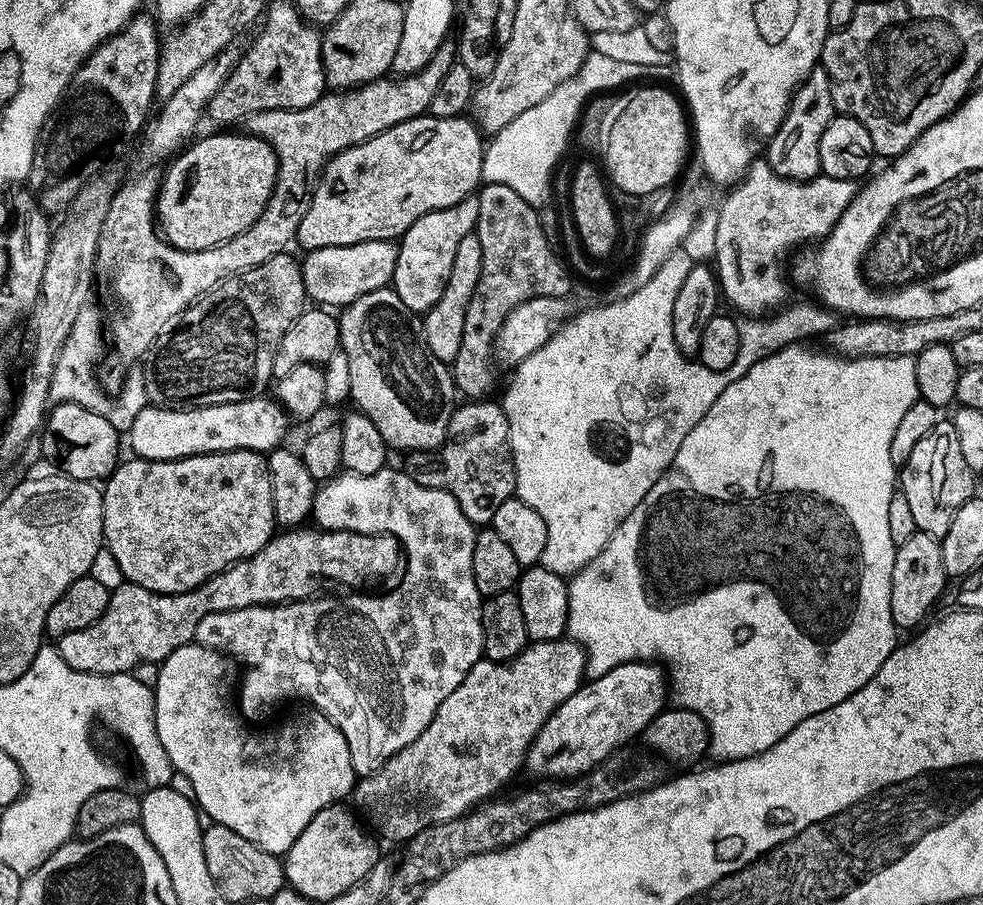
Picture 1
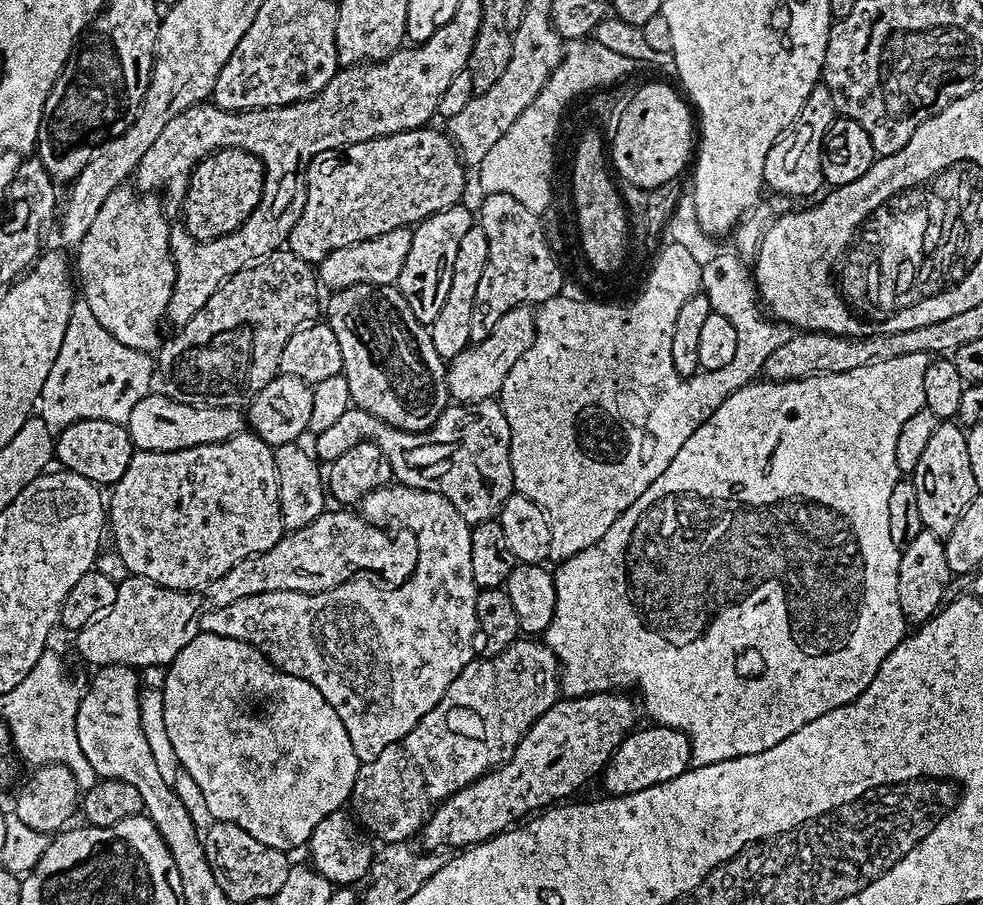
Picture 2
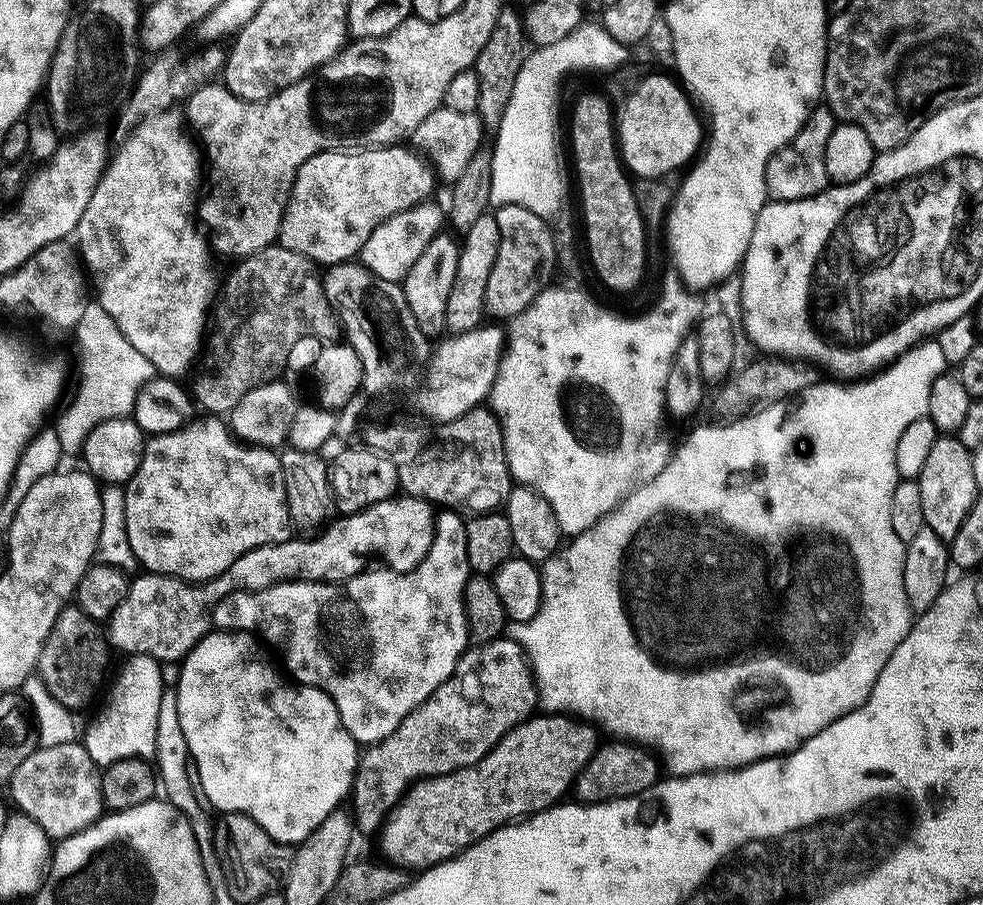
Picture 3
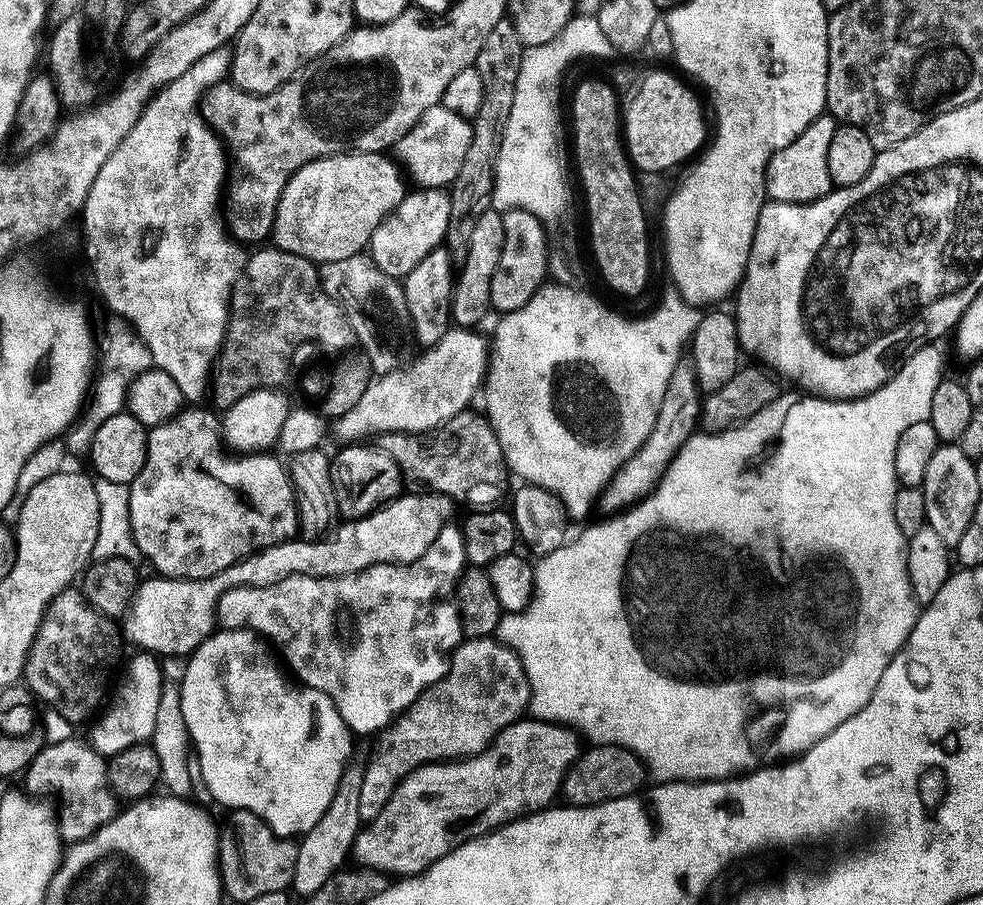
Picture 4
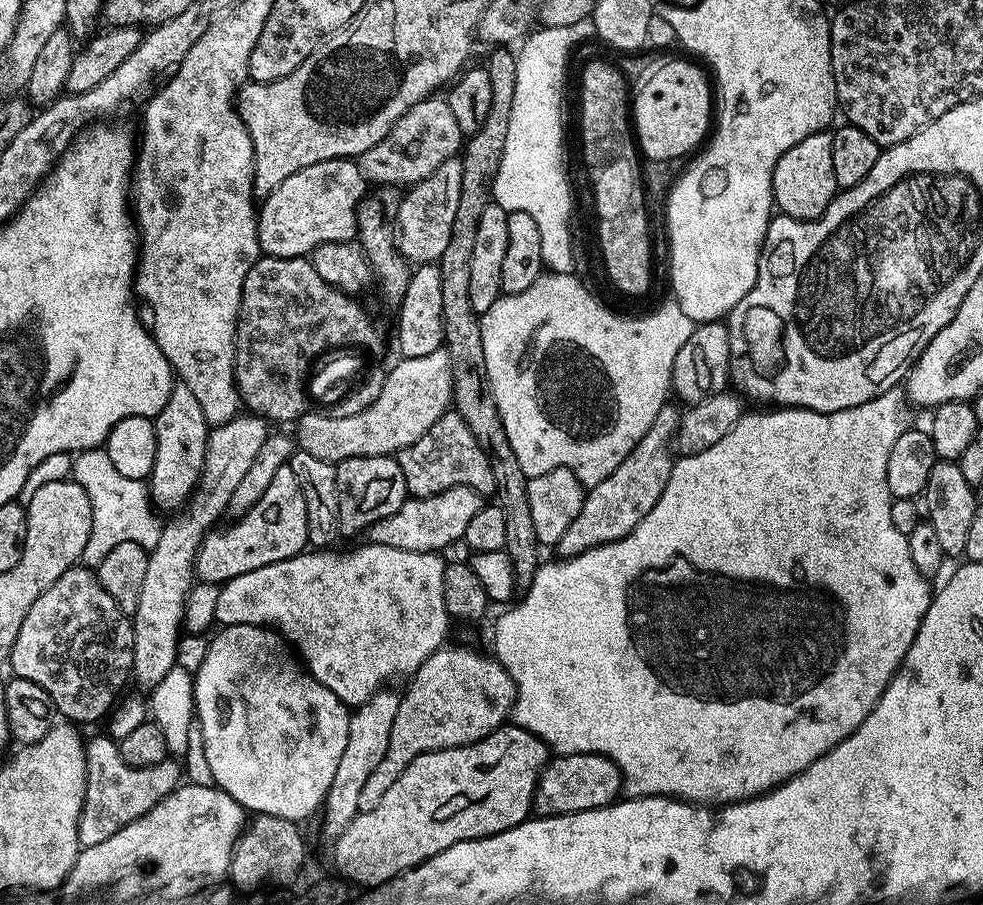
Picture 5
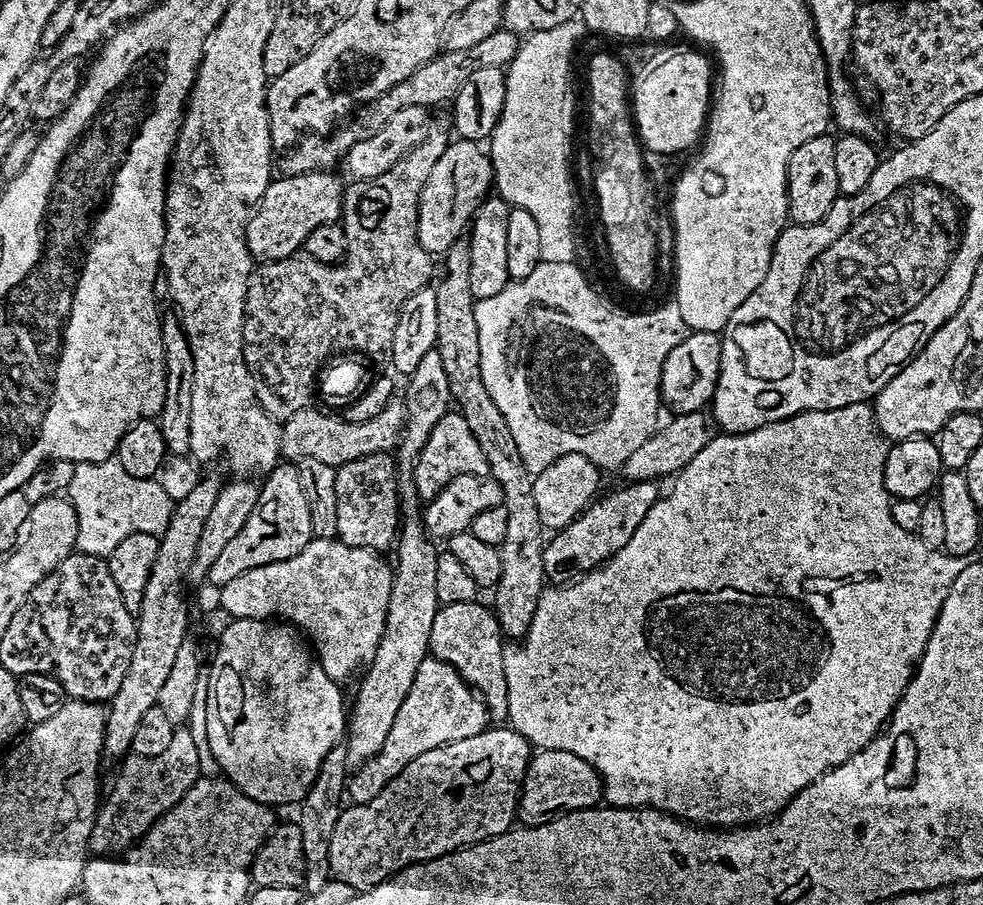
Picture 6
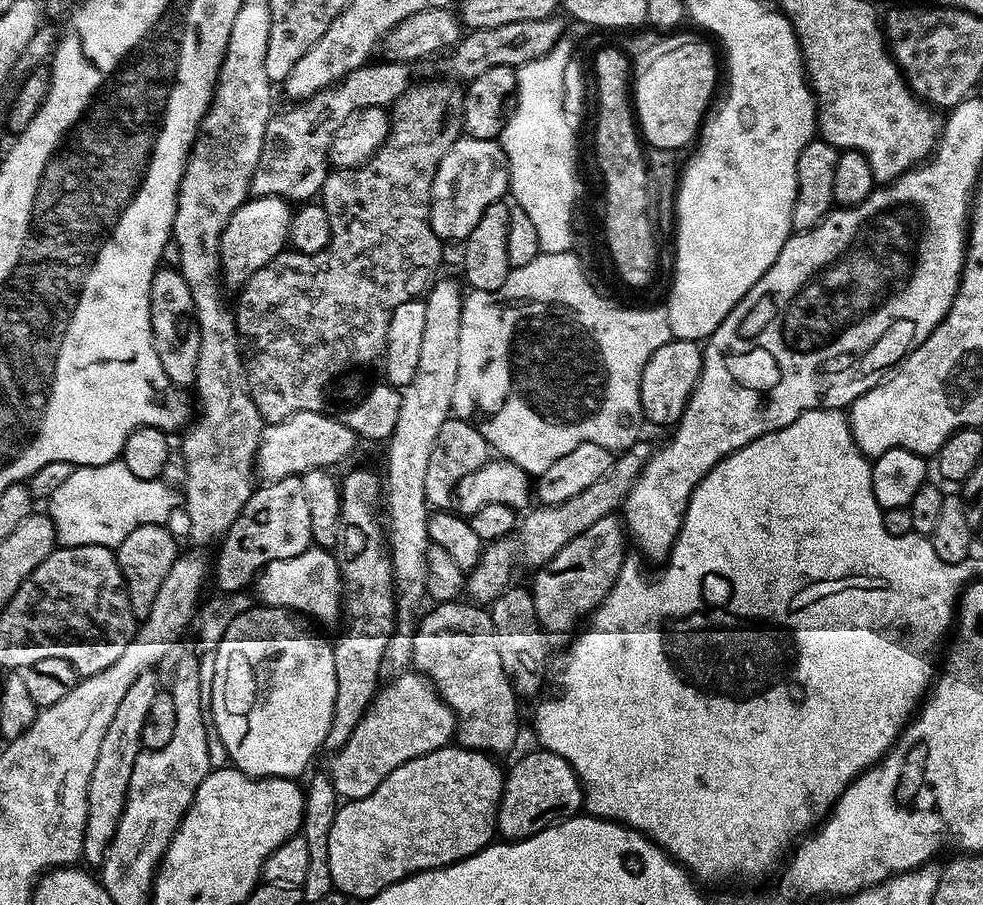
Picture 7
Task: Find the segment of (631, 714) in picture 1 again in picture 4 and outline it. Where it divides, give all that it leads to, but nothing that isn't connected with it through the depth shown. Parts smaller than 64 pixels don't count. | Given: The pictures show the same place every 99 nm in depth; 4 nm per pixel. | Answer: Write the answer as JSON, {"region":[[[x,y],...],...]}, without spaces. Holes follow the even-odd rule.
{"region":[[[521,718],[500,731],[488,748],[477,756],[441,760],[415,768],[392,791],[392,797],[386,806],[382,806],[379,814],[361,827],[352,843],[351,859],[359,867],[372,868],[373,871],[385,873],[392,878],[416,876],[467,840],[476,840],[487,832],[501,828],[503,824],[519,820],[521,816],[543,812],[561,791],[568,767],[579,758],[582,751],[582,744],[579,743],[581,741],[577,733],[571,728],[565,728],[563,724]]]}

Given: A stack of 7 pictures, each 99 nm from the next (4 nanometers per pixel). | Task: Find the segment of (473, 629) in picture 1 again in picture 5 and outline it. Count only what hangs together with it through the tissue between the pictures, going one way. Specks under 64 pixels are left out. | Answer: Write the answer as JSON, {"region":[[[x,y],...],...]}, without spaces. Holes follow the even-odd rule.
{"region":[[[367,542],[361,543],[361,548],[356,548],[353,552],[344,552],[339,556],[336,550],[330,550],[326,546],[321,544],[314,544],[306,546],[298,554],[294,554],[294,558],[286,558],[282,562],[270,562],[270,566],[258,566],[258,570],[246,570],[246,574],[238,574],[238,578],[230,578],[230,582],[220,585],[219,588],[215,589],[214,596],[216,601],[213,602],[212,608],[216,611],[217,625],[227,626],[230,624],[258,624],[266,628],[273,629],[281,632],[283,636],[288,639],[289,644],[295,646],[304,663],[307,664],[308,669],[312,671],[318,678],[318,682],[322,682],[322,686],[326,686],[326,690],[330,690],[338,697],[340,701],[349,706],[359,706],[364,704],[371,698],[373,694],[381,691],[385,687],[384,684],[387,680],[392,680],[395,676],[404,676],[403,678],[411,677],[412,673],[417,672],[422,666],[422,662],[426,662],[426,658],[430,658],[430,654],[434,654],[434,650],[445,647],[446,641],[444,640],[448,636],[448,624],[450,625],[450,617],[446,610],[446,598],[442,594],[442,582],[444,581],[444,565],[446,563],[445,557],[438,552],[415,552],[414,550],[398,550],[394,546],[382,546],[381,544],[370,544]]]}

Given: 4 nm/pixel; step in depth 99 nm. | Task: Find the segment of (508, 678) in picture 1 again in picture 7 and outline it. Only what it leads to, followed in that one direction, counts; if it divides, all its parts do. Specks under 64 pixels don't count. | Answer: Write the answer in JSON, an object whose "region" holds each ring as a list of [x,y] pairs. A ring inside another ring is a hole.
{"region":[[[404,670],[397,676],[400,677],[393,684],[386,684],[372,701],[362,722],[354,726],[354,734],[350,734],[346,746],[331,753],[332,765],[327,765],[326,771],[341,801],[366,798],[369,792],[378,790],[398,766],[453,743],[456,716],[441,700],[428,677],[415,670]]]}

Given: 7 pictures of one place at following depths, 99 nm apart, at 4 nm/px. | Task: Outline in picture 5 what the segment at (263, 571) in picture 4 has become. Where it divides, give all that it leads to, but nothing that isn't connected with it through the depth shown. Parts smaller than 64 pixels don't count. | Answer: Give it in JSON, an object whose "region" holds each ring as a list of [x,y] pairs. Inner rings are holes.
{"region":[[[454,486],[450,490],[442,490],[433,496],[418,496],[404,501],[390,518],[382,518],[374,522],[366,533],[367,543],[394,546],[398,550],[414,550],[415,552],[443,553],[452,543],[463,541],[466,525],[472,521],[474,514],[482,507],[482,497],[470,486]]]}

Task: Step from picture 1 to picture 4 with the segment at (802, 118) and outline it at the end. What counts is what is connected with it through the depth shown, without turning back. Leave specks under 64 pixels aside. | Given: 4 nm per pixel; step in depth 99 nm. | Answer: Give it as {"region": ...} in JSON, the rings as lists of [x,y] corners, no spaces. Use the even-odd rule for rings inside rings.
{"region":[[[825,114],[819,116],[790,146],[782,146],[770,158],[764,171],[764,190],[768,200],[777,200],[787,204],[809,204],[821,200],[834,185],[830,178],[830,166],[826,166],[826,154],[830,150],[830,141],[834,138],[834,130],[838,126],[835,116]]]}

